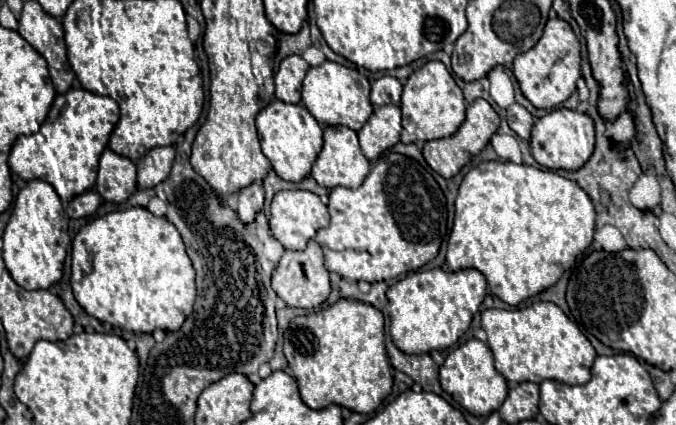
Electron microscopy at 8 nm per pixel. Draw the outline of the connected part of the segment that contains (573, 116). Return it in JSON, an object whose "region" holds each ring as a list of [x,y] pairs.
{"region":[[[564,107],[556,109],[556,111],[548,113],[546,117],[538,119],[534,123],[530,147],[532,147],[532,157],[542,167],[546,167],[550,171],[558,171],[558,169],[576,171],[576,169],[584,167],[588,163],[588,159],[592,157],[592,151],[594,151],[594,123],[584,113],[570,111],[570,109],[564,109]]]}

